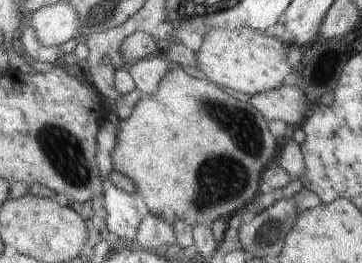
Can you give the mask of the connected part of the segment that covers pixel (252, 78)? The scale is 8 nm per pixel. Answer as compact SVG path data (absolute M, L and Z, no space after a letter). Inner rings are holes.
M210 29L202 49L196 53L200 69L220 87L230 87L240 93L262 93L282 86L286 75L292 73L286 63L284 47L273 36L252 29Z

